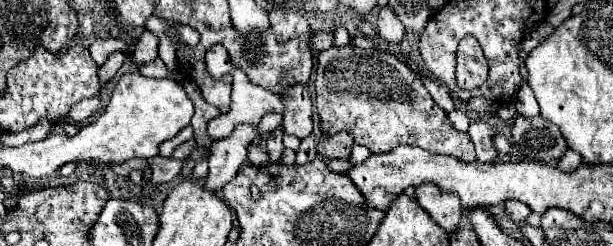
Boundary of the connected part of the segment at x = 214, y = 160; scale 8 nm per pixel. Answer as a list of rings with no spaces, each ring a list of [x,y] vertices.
[[[266,113],[258,125],[242,123],[228,137],[214,141],[210,147],[210,169],[204,187],[210,191],[220,191],[228,181],[232,181],[236,177],[236,171],[248,159],[250,143],[264,133],[272,133],[276,127],[280,127],[280,123],[280,113]]]

